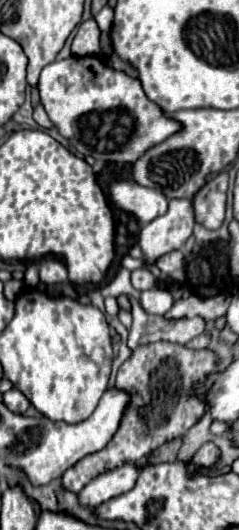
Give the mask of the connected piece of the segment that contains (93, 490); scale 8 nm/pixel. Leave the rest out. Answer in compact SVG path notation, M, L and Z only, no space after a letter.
M124 464L120 468L104 472L96 476L88 486L84 486L84 490L78 492L78 502L82 506L96 508L106 500L128 492L136 484L138 474L140 474L138 468L132 464Z

